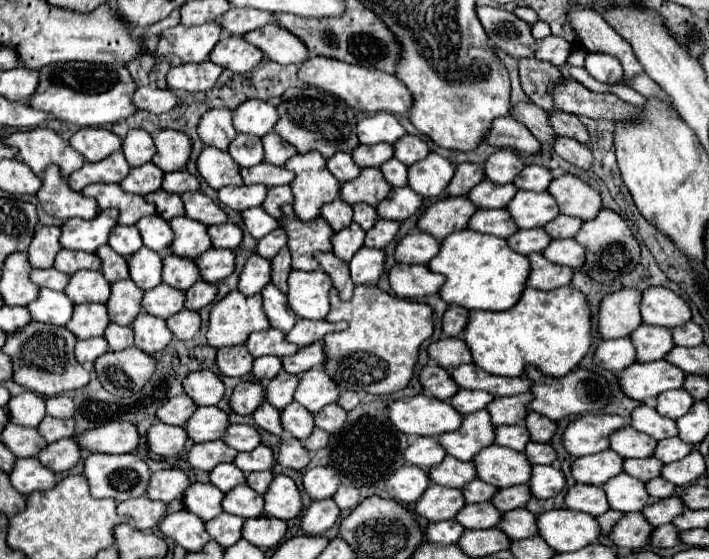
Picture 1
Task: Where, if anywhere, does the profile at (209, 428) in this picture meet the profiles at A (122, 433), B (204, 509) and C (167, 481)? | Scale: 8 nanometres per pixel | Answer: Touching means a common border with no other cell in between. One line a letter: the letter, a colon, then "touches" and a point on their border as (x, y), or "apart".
A: apart
B: apart
C: apart

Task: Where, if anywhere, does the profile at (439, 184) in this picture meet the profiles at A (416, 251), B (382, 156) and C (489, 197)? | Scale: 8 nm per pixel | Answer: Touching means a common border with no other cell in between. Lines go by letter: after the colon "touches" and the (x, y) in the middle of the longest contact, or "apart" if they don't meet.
A: apart
B: apart
C: apart

